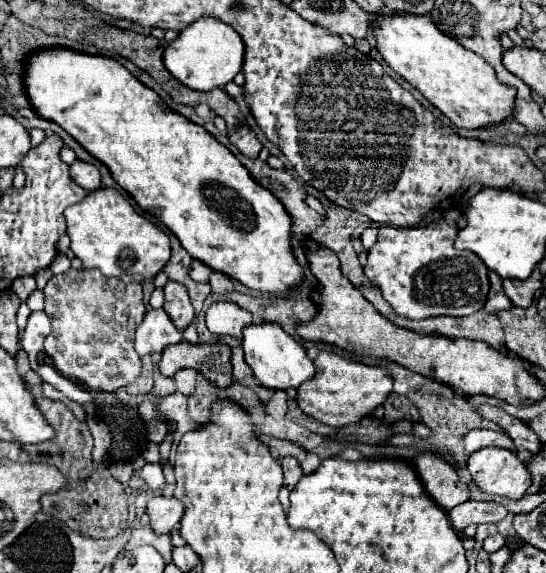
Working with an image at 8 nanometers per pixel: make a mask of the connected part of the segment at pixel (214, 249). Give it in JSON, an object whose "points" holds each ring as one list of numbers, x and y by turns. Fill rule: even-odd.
{"points":[[44,48,44,50,36,50,36,52,30,52,24,60,26,68,22,72,22,80,24,80,24,86,26,86,26,96,28,96,28,102,32,106,32,110,36,112,38,118,44,118,44,120,52,120,56,122,62,130,66,130,74,140,80,142,80,146,90,152,94,158,98,158,112,174,112,178,120,184,120,188,124,188,134,200,136,204,146,210,148,214,152,214,156,220,160,220,168,230,174,232,174,236,182,242,182,246,186,248,186,252,204,262,206,266,210,266,212,270,216,272,222,272,234,280,238,280,240,284,244,284,246,288,252,288,252,290,264,290,264,292,288,292,292,288,296,288,300,282,302,282,302,268,298,266,292,250,290,250,290,216,284,212,284,206,280,206,280,202,264,188,260,188,252,178,250,174,246,174,246,168,240,166,240,162,236,160,236,156,226,148,222,146,210,132,206,132,202,126,190,122,188,118,184,118,182,114,178,112,172,112,168,110,160,96,150,90,148,86,140,84,120,62,116,62,114,58,108,58,108,56,92,56,92,54,82,54,82,52,76,52,76,50,70,50,70,48]]}

